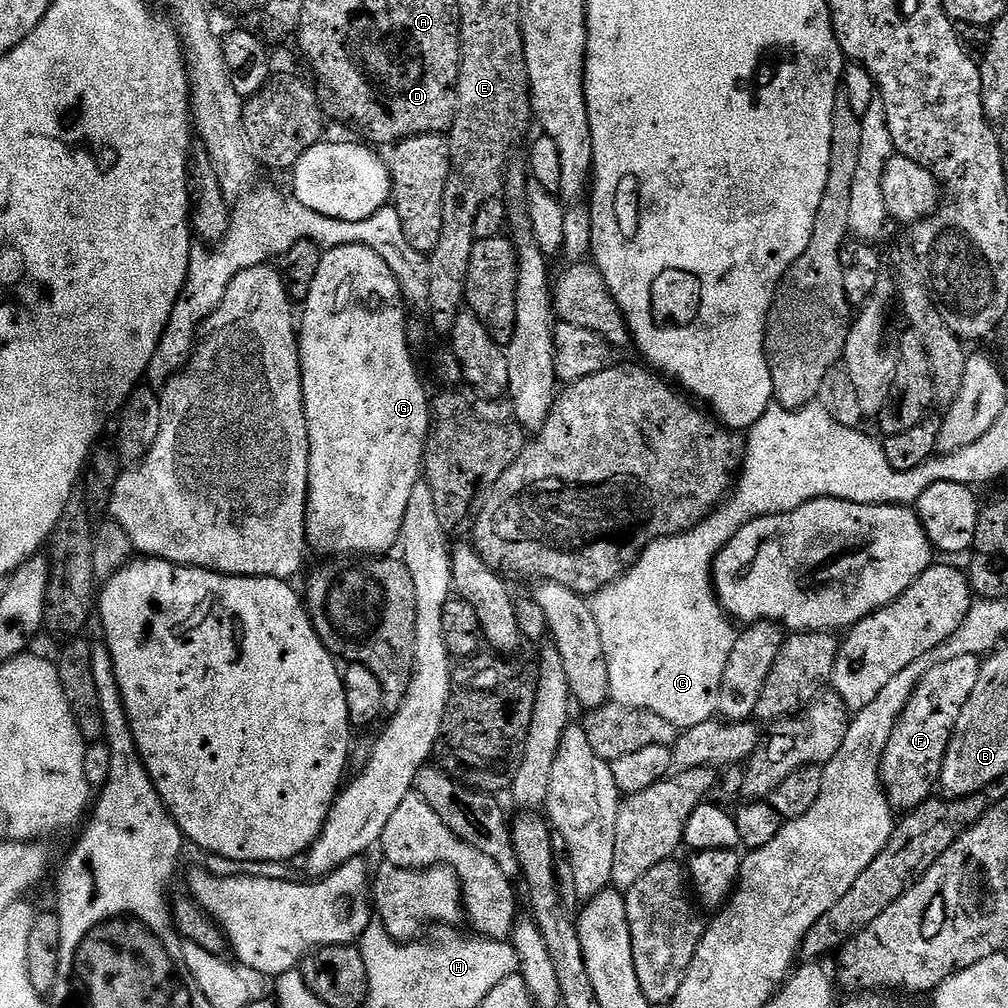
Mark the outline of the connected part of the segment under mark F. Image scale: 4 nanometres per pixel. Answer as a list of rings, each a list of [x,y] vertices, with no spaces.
[[[980,656],[955,658],[952,662],[934,666],[915,681],[912,697],[893,730],[889,744],[885,746],[880,765],[884,791],[893,809],[917,808],[933,795],[932,787],[937,787],[944,756],[953,743],[952,731],[955,730],[968,699],[972,700],[977,695],[981,685],[981,665]]]

